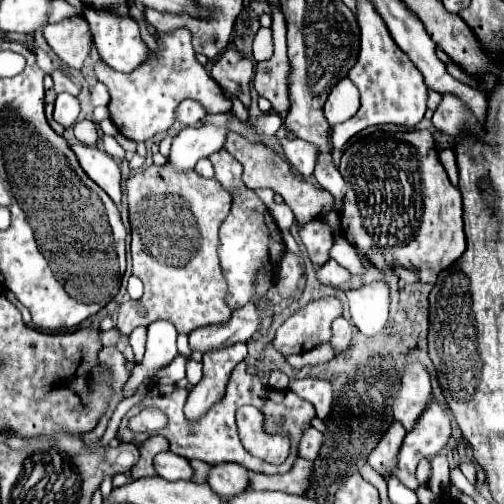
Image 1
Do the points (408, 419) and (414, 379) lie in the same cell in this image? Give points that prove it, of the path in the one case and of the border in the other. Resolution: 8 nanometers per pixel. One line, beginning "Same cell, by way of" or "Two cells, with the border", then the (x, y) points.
Same cell, by way of (418, 407)

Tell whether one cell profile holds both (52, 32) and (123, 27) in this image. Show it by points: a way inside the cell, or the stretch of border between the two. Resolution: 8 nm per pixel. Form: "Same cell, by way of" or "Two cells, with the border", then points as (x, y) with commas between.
Two cells, with the border (83, 16), (85, 17), (85, 20), (88, 22), (88, 25), (90, 26), (93, 35), (94, 45)

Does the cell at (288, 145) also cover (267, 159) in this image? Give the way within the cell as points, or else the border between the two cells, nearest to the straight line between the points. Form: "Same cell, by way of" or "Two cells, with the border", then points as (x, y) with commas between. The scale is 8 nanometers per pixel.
Two cells, with the border (286, 158), (289, 161), (289, 164), (292, 166), (292, 169), (301, 178), (304, 178), (308, 181), (313, 180)

